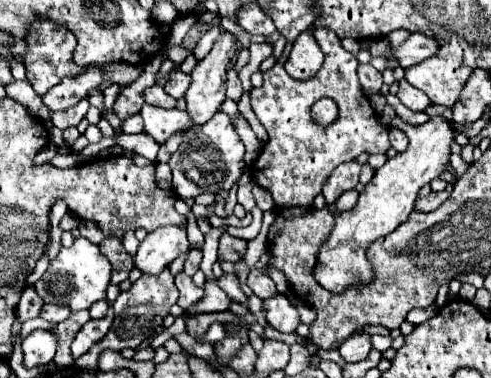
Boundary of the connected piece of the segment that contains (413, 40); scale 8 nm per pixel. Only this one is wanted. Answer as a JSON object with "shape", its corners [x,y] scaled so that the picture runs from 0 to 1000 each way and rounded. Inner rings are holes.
{"shape":[[[841,87],[841,93],[833,93],[833,103],[825,114],[796,130],[796,151],[813,167],[813,177],[825,183],[853,161],[866,161],[886,135],[890,135],[890,114],[878,98],[870,98],[862,87]]]}

